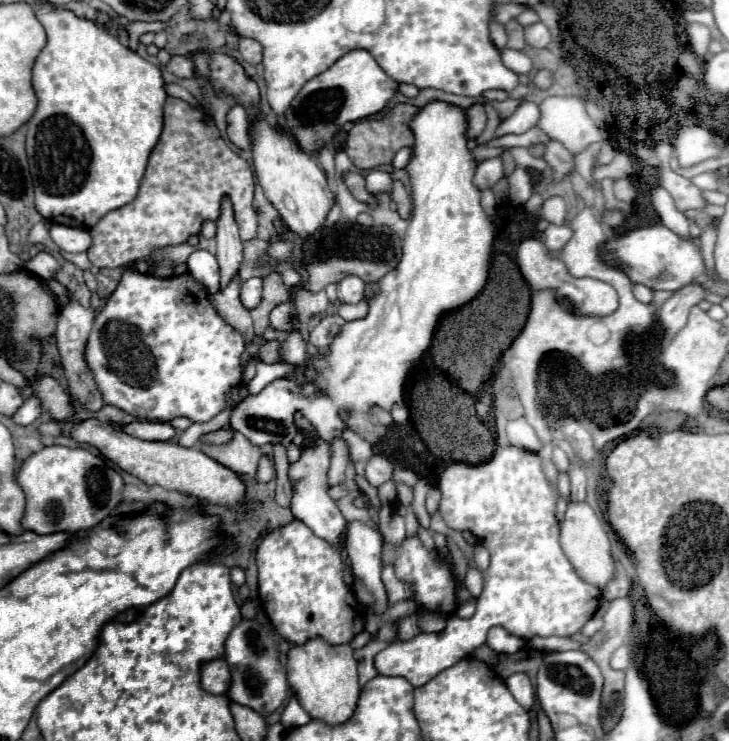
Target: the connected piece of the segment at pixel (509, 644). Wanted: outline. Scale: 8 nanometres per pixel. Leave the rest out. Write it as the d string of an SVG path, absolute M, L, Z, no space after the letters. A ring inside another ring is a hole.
M494 626L494 628L488 630L488 640L486 640L486 644L488 644L494 652L498 652L498 654L514 654L514 652L518 652L518 650L524 646L524 640L518 638L518 636L508 634L508 632L506 632L504 628L500 628L500 626Z

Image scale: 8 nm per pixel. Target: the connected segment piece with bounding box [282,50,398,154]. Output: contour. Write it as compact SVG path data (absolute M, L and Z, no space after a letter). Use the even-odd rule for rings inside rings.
M352 50L334 62L334 66L330 66L326 72L304 84L290 110L286 112L282 126L288 126L298 144L306 152L314 154L318 148L332 140L342 124L356 122L380 112L396 94L396 90L398 84L378 66L368 50Z

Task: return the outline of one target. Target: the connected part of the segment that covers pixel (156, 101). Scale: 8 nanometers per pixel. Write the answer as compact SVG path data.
M38 4L36 16L38 16L38 20L42 22L42 26L44 26L44 30L48 34L48 44L44 46L44 50L40 52L40 56L34 62L32 86L34 86L36 96L38 96L38 108L36 108L34 116L28 120L28 132L26 132L26 154L28 154L28 162L30 162L32 184L34 184L36 210L50 222L90 230L102 216L106 216L108 212L112 212L112 210L116 210L116 208L120 208L124 204L130 204L136 198L138 188L140 188L140 180L142 180L144 170L146 170L148 156L150 156L152 148L156 146L156 142L160 138L160 132L162 132L162 106L164 106L168 94L162 88L164 80L162 80L160 70L154 64L140 58L130 48L122 46L118 42L118 38L108 34L100 24L96 24L92 20L86 20L86 18L78 18L70 10L54 10L54 6L50 6L50 4Z

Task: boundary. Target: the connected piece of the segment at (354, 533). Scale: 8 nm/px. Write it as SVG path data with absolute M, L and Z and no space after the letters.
M348 522L346 528L346 552L352 560L354 574L366 584L366 588L374 594L376 604L370 612L384 612L388 606L386 590L380 578L382 572L382 534L378 528L372 528L366 522Z

